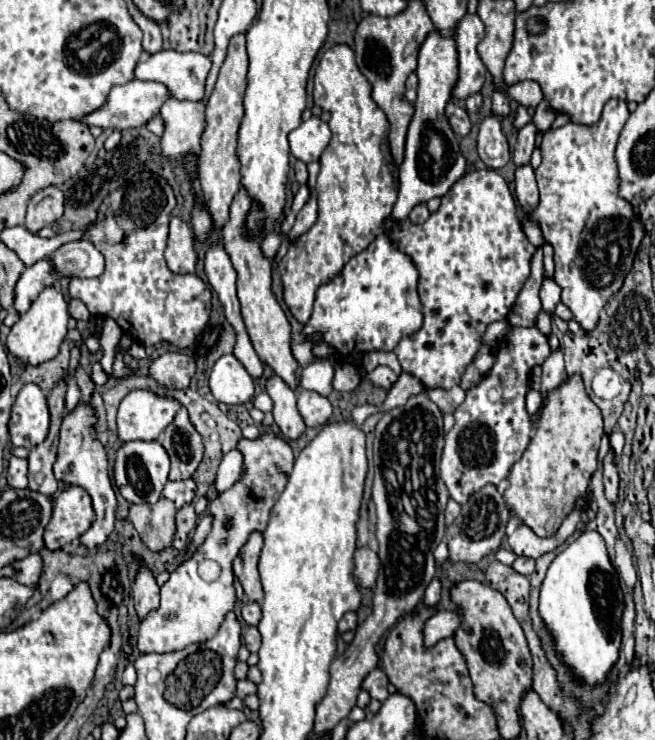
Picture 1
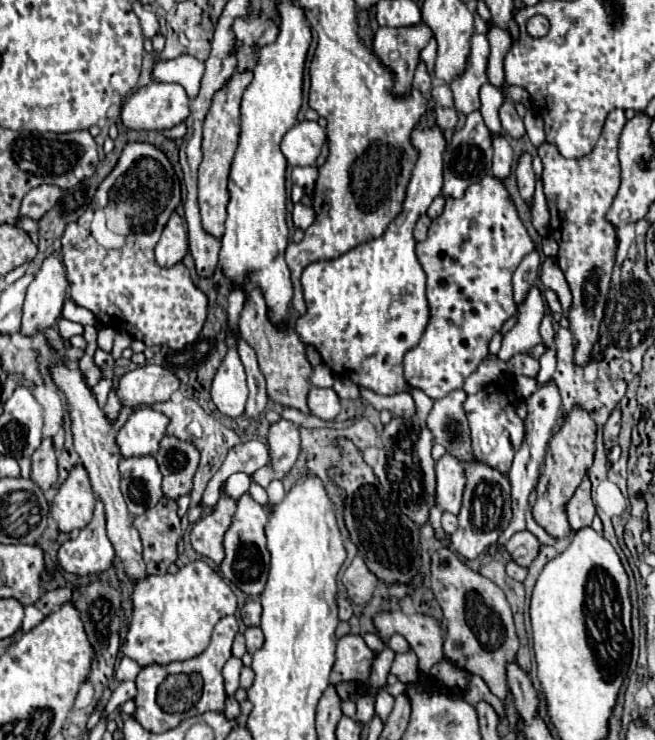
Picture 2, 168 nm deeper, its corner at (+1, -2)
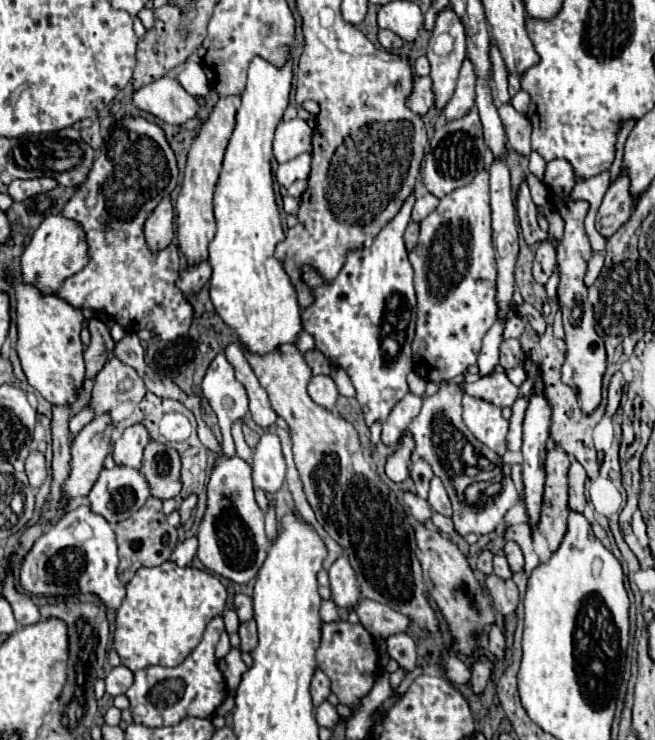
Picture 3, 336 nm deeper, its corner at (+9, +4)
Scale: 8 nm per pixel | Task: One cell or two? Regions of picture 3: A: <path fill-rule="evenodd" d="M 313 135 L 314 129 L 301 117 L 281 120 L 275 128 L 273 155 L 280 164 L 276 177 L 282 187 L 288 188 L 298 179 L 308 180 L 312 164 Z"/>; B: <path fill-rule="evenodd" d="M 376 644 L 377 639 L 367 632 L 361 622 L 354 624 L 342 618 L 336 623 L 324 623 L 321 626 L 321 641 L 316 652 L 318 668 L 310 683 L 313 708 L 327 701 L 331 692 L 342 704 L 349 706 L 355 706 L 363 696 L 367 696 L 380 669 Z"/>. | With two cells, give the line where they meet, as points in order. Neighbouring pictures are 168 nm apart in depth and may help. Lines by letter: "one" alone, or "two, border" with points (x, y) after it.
A: two, border (311, 152), (305, 151), (280, 164)
B: two, border (317, 668), (329, 680), (329, 687), (332, 691)

